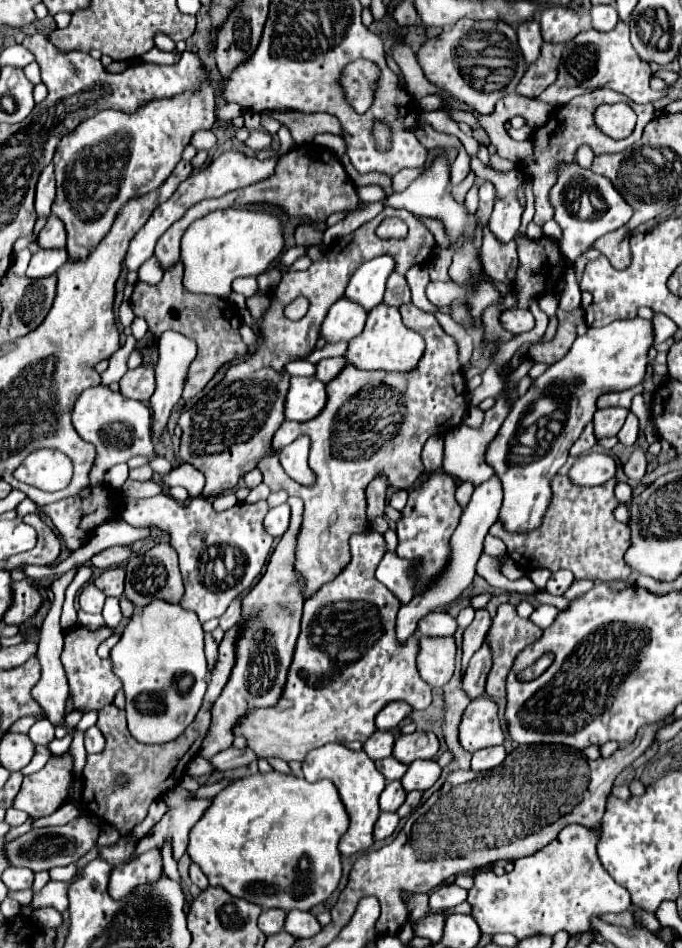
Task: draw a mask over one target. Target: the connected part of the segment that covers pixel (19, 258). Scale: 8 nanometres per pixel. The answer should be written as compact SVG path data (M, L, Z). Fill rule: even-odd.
M24 249L14 254L9 270L14 272L18 276L25 275L30 258L31 252L29 249Z

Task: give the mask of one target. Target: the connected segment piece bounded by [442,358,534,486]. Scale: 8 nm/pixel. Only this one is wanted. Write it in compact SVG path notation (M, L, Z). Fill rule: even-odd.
M526 358L518 368L514 368L508 378L506 378L506 388L502 390L502 394L496 398L496 404L484 412L484 422L482 426L478 428L472 428L468 424L460 424L456 426L454 430L450 430L444 438L444 460L442 460L442 466L444 466L444 472L450 474L452 478L460 480L460 482L472 482L474 486L480 486L482 482L490 480L494 476L494 470L484 462L484 452L486 452L486 446L492 442L492 438L496 436L498 428L502 426L502 422L506 420L512 404L514 404L514 398L512 398L512 388L528 374L528 370L532 368L532 358Z

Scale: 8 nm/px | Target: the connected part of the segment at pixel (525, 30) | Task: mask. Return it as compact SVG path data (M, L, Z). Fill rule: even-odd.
M536 20L520 24L520 28L518 28L518 44L520 44L520 50L524 54L526 64L534 64L538 60L542 42L544 40L540 36L540 26L538 26Z

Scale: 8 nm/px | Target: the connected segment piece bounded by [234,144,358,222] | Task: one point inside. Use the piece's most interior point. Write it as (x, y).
(309, 181)

